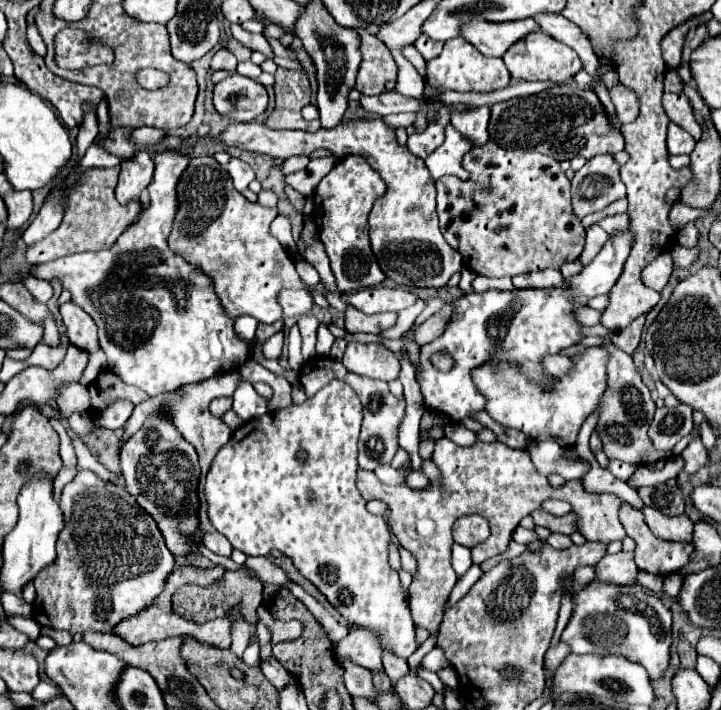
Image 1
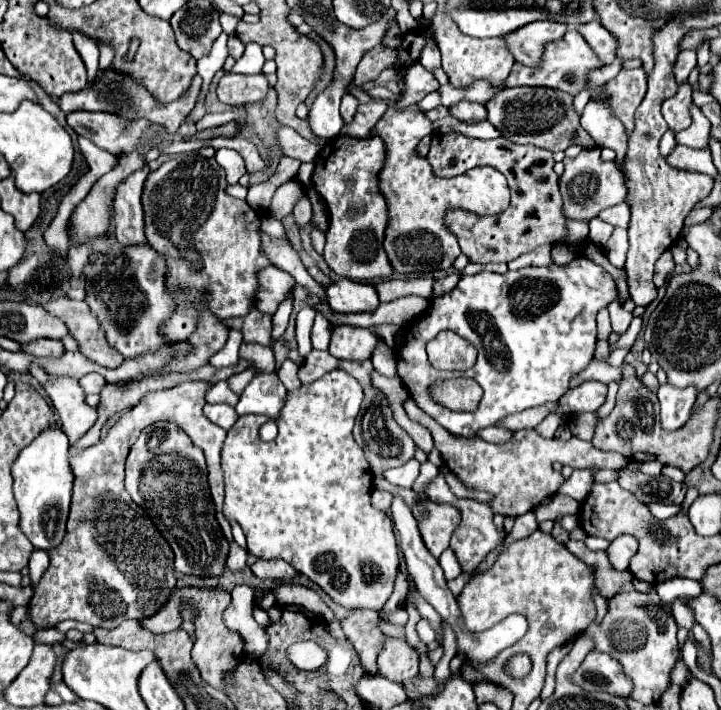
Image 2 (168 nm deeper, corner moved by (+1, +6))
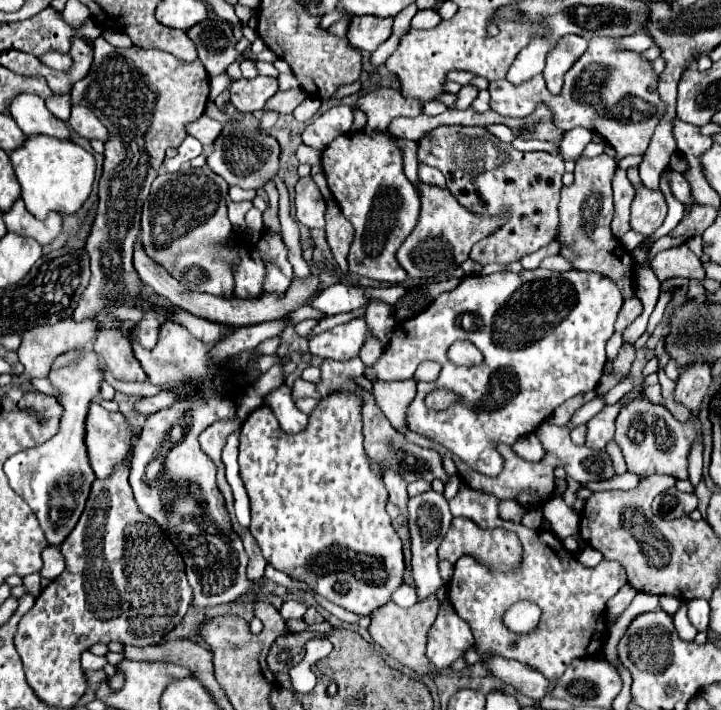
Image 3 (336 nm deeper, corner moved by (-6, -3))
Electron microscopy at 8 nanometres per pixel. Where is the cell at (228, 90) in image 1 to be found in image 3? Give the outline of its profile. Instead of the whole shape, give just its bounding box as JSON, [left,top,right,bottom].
[230,77,278,113]

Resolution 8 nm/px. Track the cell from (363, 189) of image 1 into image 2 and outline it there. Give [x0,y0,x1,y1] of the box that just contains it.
[313,134,393,282]

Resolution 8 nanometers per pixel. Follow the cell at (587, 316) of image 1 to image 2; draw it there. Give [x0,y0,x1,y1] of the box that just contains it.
[597,308,611,340]

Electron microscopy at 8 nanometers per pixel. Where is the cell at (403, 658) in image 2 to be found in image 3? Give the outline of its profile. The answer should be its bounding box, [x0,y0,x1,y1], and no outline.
[368,595,440,675]

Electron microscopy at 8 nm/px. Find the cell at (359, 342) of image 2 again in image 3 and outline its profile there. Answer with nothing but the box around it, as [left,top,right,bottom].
[310,319,368,361]

